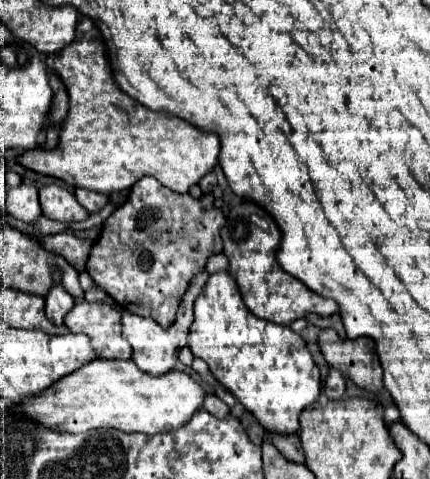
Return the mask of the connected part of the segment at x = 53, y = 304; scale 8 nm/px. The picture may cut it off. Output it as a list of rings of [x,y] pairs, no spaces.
[[[61,285],[53,287],[45,297],[45,315],[53,325],[63,327],[63,317],[71,311],[73,305],[75,305],[75,299]]]

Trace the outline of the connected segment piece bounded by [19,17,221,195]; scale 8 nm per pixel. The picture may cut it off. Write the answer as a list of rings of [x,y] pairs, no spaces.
[[[89,17],[79,19],[75,41],[71,45],[67,45],[59,53],[47,55],[47,65],[63,79],[67,93],[69,93],[71,107],[69,107],[69,115],[61,129],[59,147],[53,151],[45,151],[41,147],[37,151],[25,151],[19,157],[19,163],[23,167],[37,171],[41,175],[57,177],[71,187],[85,187],[97,193],[113,195],[123,189],[131,189],[133,183],[137,183],[145,175],[155,177],[159,183],[163,183],[171,191],[187,193],[191,185],[197,185],[199,179],[207,175],[209,171],[213,171],[213,167],[217,165],[221,143],[215,133],[207,133],[187,123],[181,117],[173,117],[169,113],[155,113],[119,89],[119,85],[113,79],[113,69],[109,65],[107,51],[99,35],[99,29]]]

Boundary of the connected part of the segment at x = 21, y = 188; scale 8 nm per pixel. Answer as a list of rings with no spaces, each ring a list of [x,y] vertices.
[[[25,183],[11,187],[9,197],[7,197],[7,211],[15,219],[21,219],[25,223],[37,221],[37,217],[41,215],[41,207],[37,201],[37,187],[25,185]]]

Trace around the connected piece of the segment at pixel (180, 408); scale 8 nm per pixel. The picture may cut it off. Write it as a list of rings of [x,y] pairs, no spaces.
[[[95,359],[79,371],[59,379],[59,383],[53,383],[47,391],[23,399],[19,411],[57,431],[87,433],[91,429],[107,427],[125,433],[157,435],[183,427],[203,407],[205,395],[205,389],[185,371],[173,369],[155,377],[143,373],[133,359]]]

